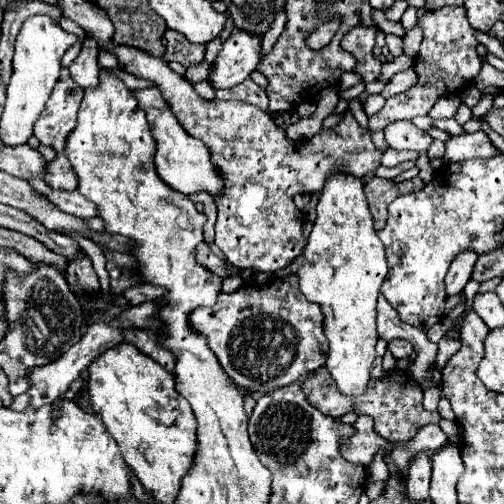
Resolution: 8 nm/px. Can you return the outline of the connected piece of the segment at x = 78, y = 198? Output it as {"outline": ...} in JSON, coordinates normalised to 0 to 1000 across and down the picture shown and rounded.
{"outline":[[[105,381],[97,397],[105,397],[105,405],[113,405],[125,421],[157,429],[165,437],[192,429],[192,409],[177,401],[169,389],[161,389],[157,381]]]}

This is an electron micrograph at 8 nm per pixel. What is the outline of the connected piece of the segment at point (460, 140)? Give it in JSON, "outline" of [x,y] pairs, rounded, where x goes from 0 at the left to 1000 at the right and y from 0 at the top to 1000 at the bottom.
{"outline":[[[942,262],[942,266],[915,266],[915,270],[895,270],[883,282],[883,310],[879,321],[895,325],[907,317],[927,317],[938,310],[982,310],[990,298],[974,286],[962,262]]]}

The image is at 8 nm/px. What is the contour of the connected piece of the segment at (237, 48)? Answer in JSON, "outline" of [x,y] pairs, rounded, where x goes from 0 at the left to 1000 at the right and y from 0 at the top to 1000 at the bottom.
{"outline":[[[462,63],[442,83],[438,103],[423,123],[415,163],[427,179],[462,175],[494,155],[518,119],[518,79],[510,71],[486,71],[486,63]]]}

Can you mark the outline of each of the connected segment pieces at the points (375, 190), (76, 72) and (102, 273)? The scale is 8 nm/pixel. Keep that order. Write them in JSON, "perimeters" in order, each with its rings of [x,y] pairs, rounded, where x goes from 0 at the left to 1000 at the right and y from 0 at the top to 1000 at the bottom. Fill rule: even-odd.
{"perimeters":[[[[736,353],[732,361],[724,361],[724,389],[732,401],[732,417],[744,440],[744,456],[764,448],[768,437],[768,409],[784,397],[784,393],[768,393],[768,381],[776,381],[784,373],[780,357],[760,357],[760,353]]],[[[169,71],[165,95],[161,95],[157,111],[137,131],[141,155],[161,175],[177,175],[177,171],[188,171],[196,163],[196,123],[192,123],[192,107],[196,107],[196,87],[188,79],[181,79],[177,71]]],[[[157,476],[157,484],[169,496],[169,504],[185,516],[185,532],[188,532],[196,556],[200,556],[200,571],[212,575],[212,567],[216,567],[216,544],[208,536],[208,504],[200,500],[200,492],[192,492],[192,484],[185,484],[177,476]]]]}

